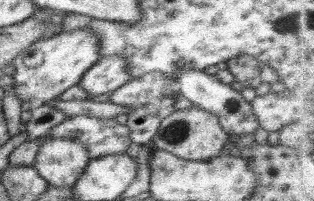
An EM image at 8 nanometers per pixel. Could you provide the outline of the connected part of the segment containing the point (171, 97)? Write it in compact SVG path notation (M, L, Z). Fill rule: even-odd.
M158 70L146 73L142 78L136 77L130 80L129 83L110 93L108 100L129 110L126 126L129 128L130 140L139 145L150 145L151 140L160 128L161 122L177 111L174 107L178 97L175 97L176 93L178 93L178 90L175 81L165 77Z

